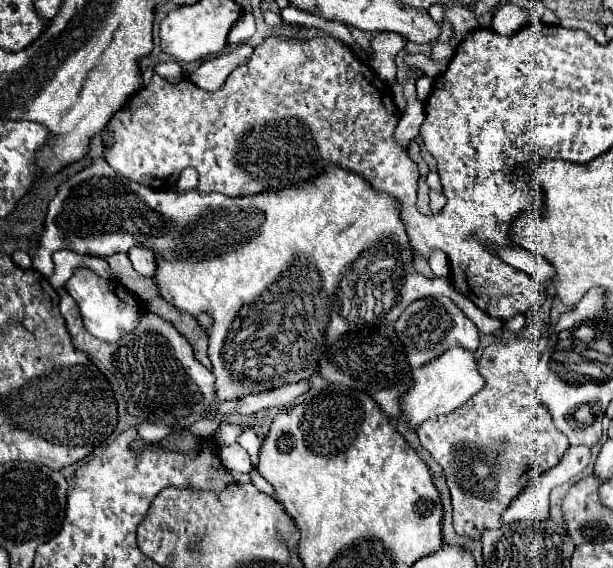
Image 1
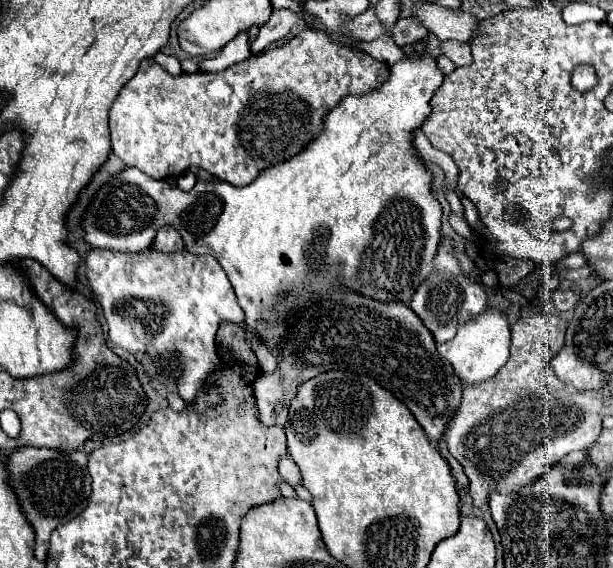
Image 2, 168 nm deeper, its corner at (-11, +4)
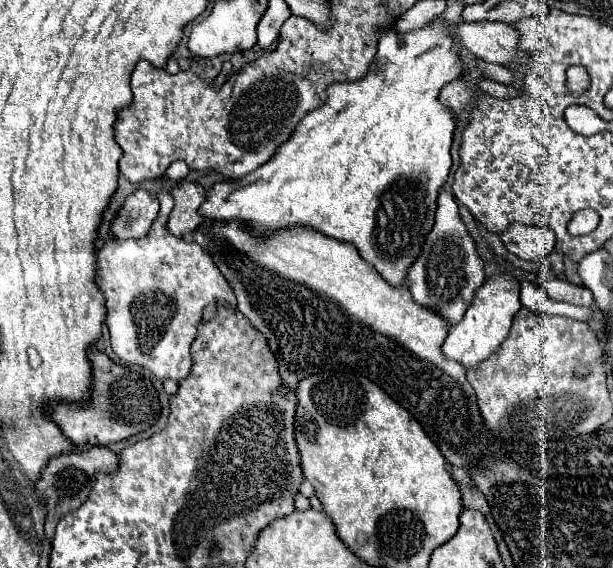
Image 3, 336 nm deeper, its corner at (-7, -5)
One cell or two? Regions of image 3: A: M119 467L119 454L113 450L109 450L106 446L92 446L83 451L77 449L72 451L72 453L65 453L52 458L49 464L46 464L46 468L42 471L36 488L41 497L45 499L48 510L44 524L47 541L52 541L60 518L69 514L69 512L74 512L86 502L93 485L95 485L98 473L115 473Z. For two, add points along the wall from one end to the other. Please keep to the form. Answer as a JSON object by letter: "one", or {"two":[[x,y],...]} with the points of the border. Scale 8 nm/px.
{"A":"one"}

